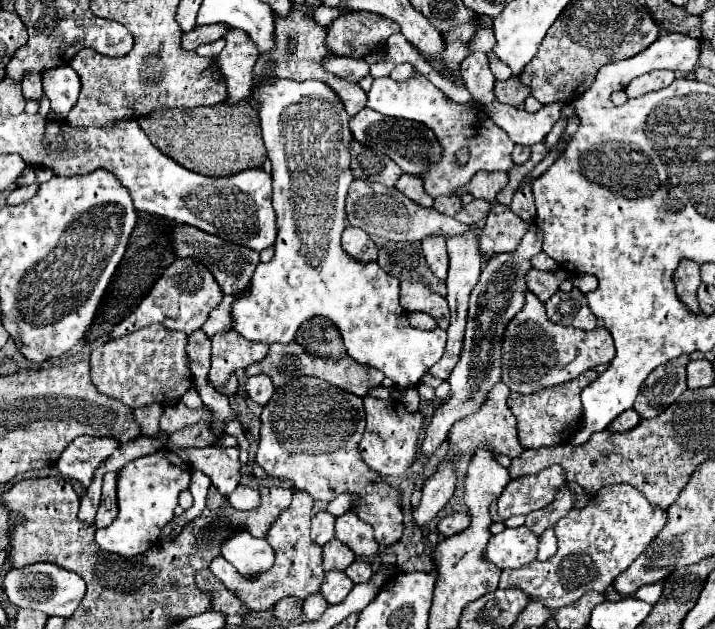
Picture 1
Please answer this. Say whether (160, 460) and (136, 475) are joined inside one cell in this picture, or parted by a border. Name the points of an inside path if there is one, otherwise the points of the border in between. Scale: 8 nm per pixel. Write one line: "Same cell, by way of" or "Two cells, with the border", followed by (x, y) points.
Same cell, by way of (155, 471), (141, 472)

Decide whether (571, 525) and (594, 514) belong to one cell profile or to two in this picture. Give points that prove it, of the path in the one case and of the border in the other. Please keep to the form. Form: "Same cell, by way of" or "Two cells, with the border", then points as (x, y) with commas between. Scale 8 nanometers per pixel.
Same cell, by way of (588, 525), (591, 510)

